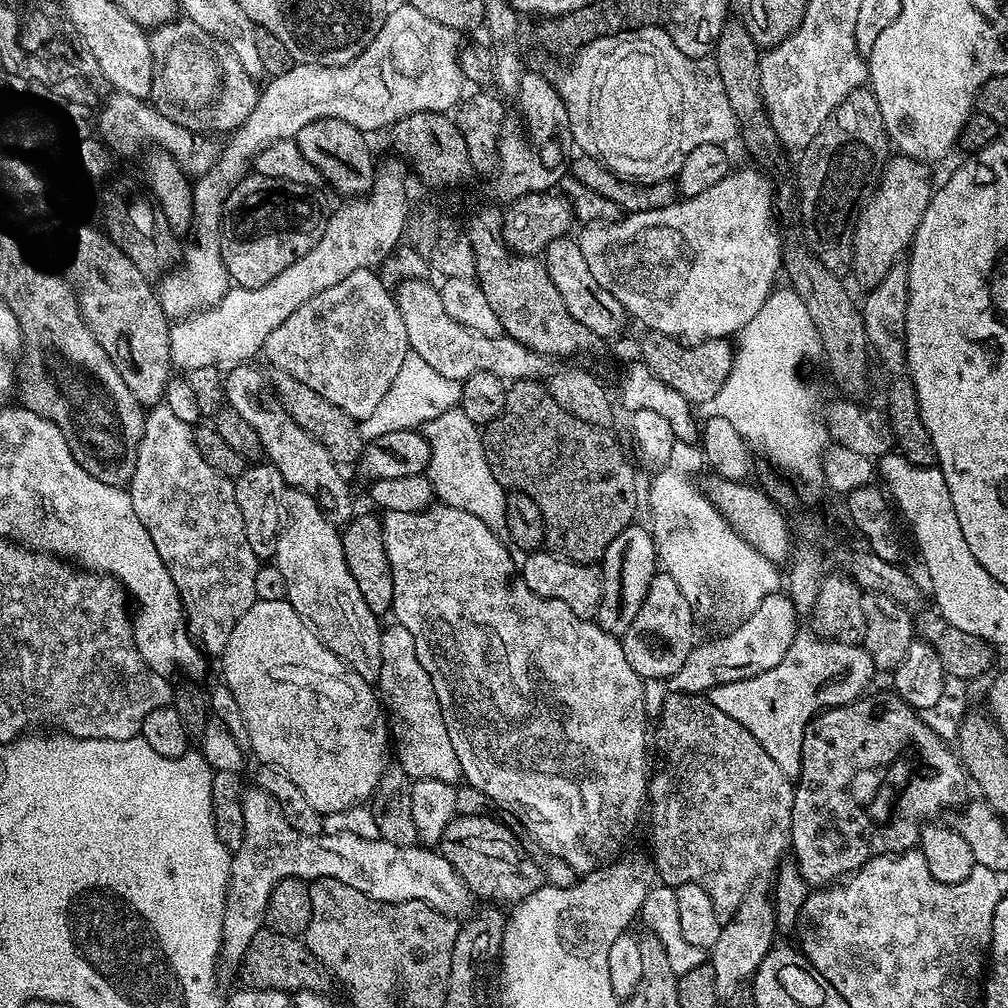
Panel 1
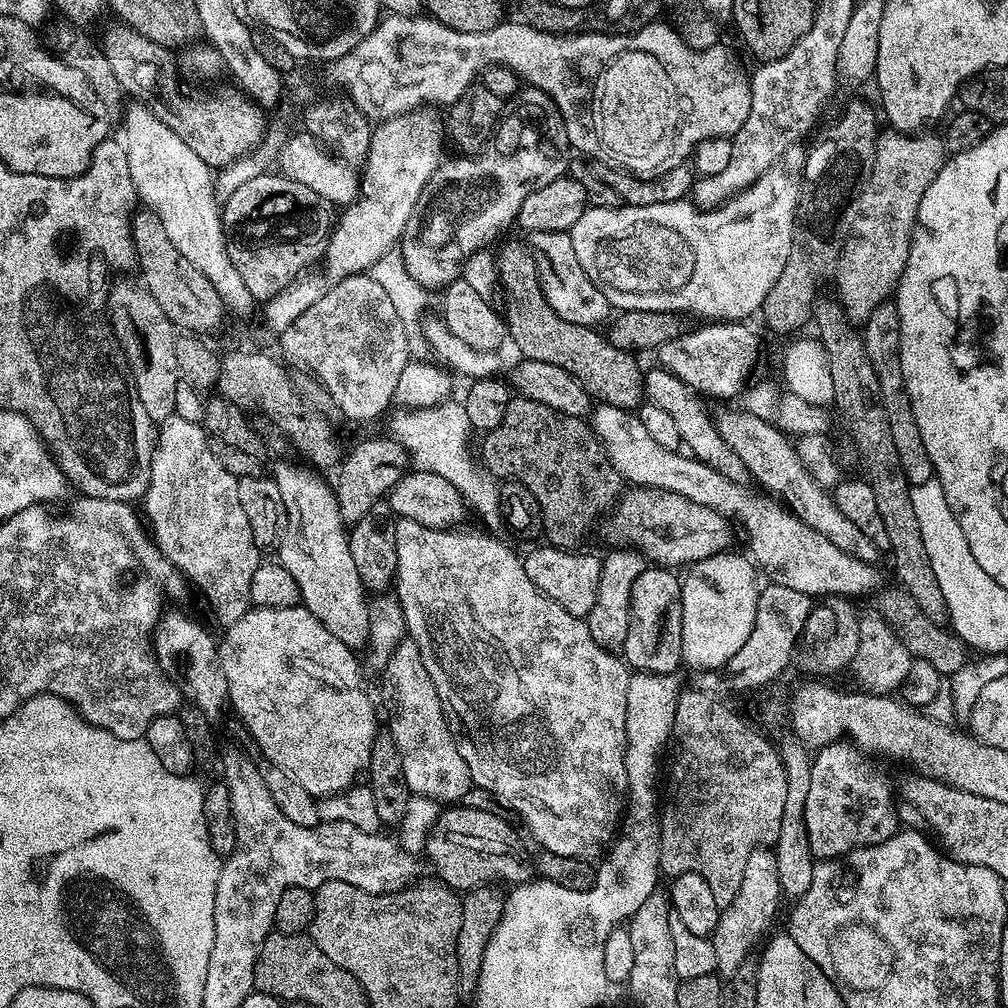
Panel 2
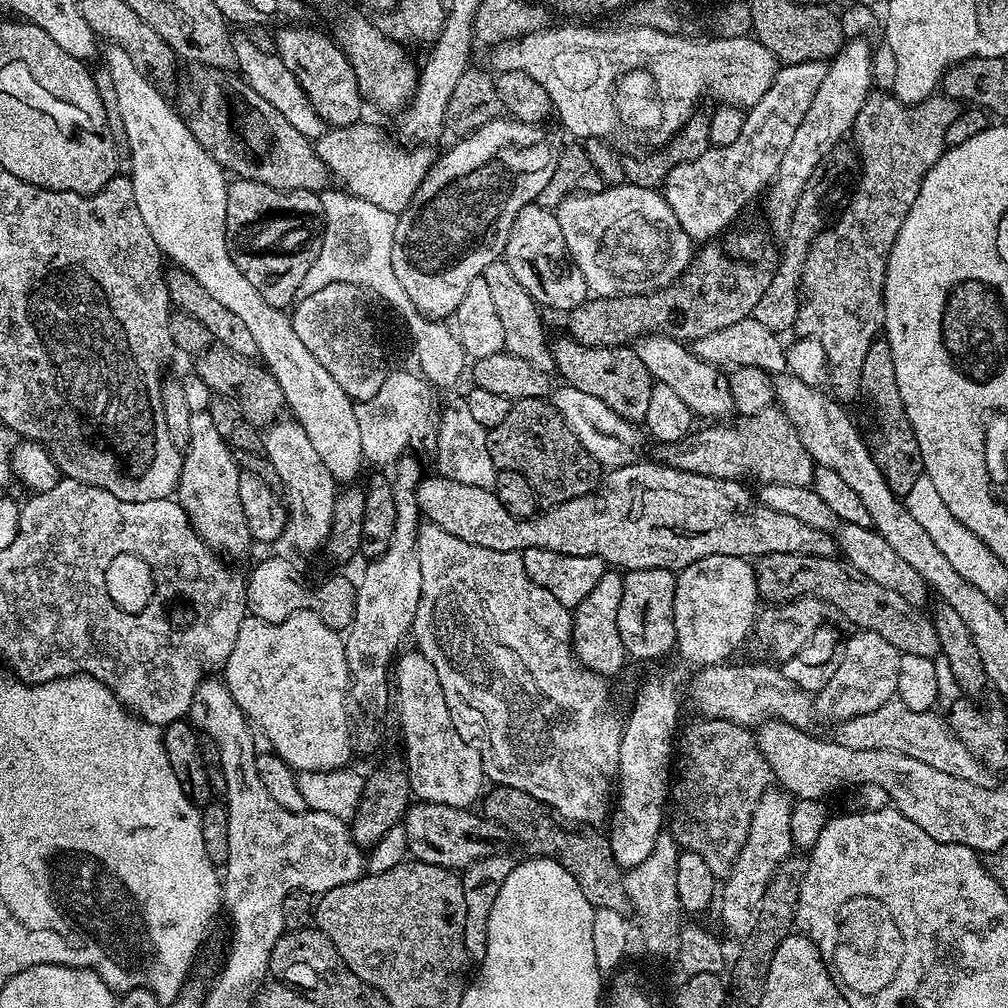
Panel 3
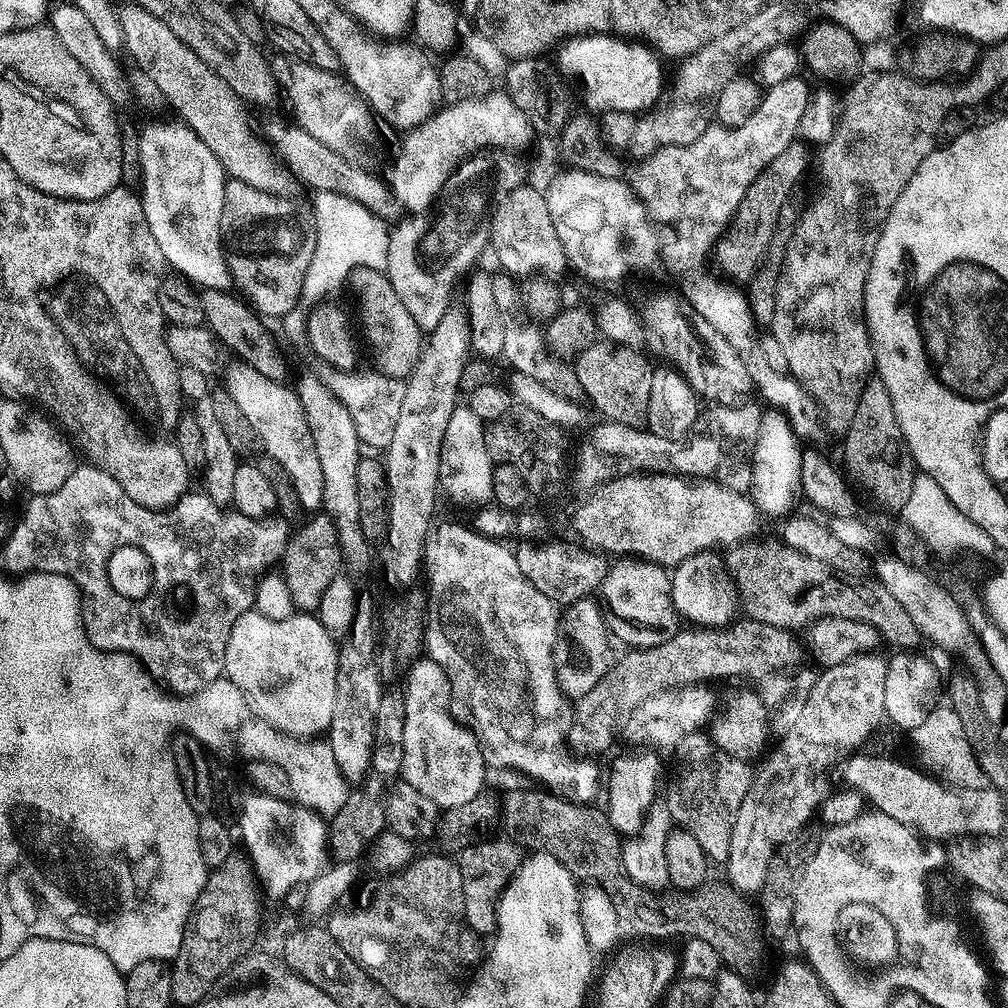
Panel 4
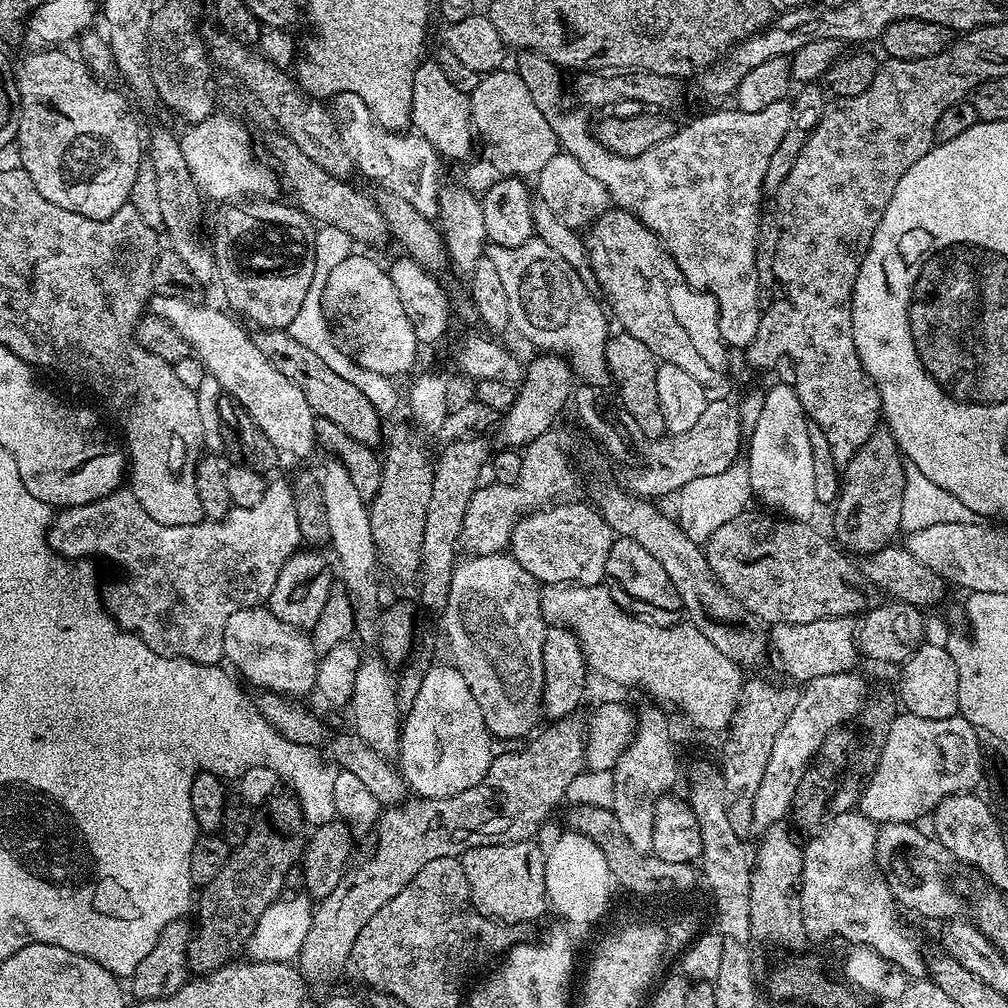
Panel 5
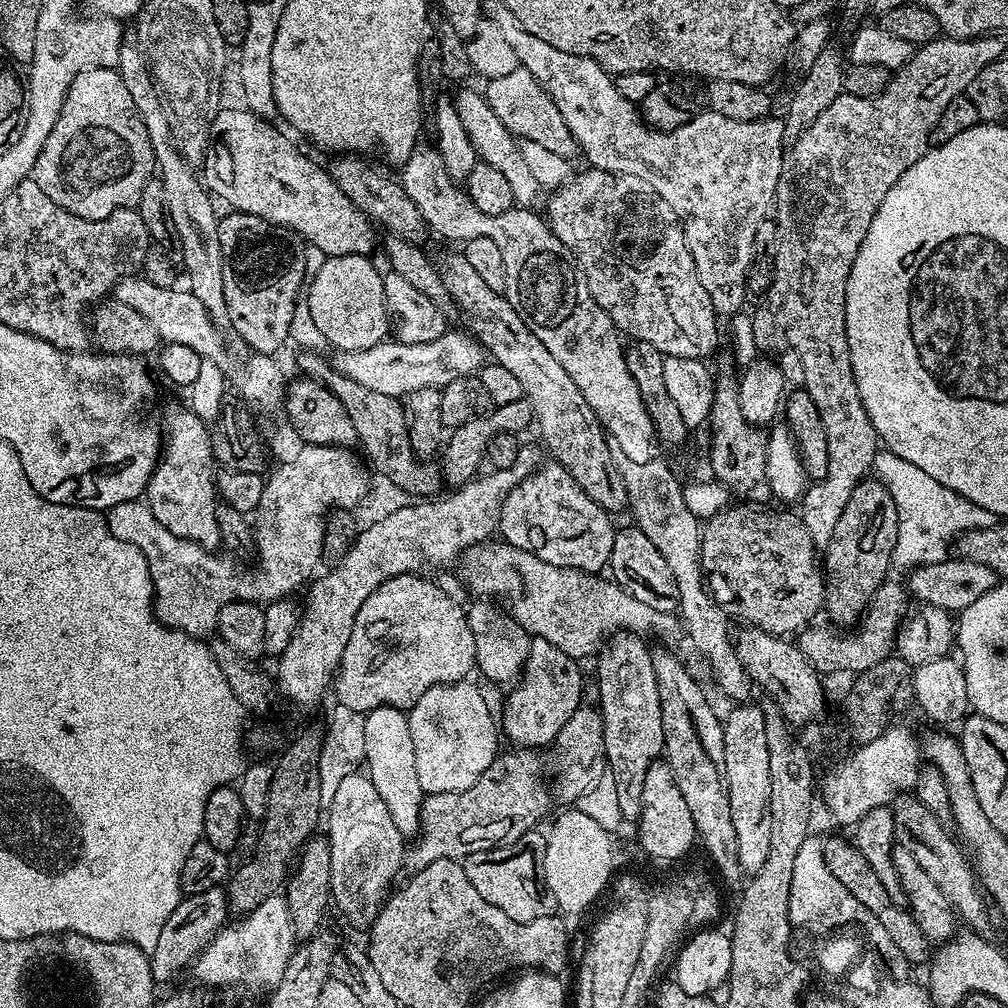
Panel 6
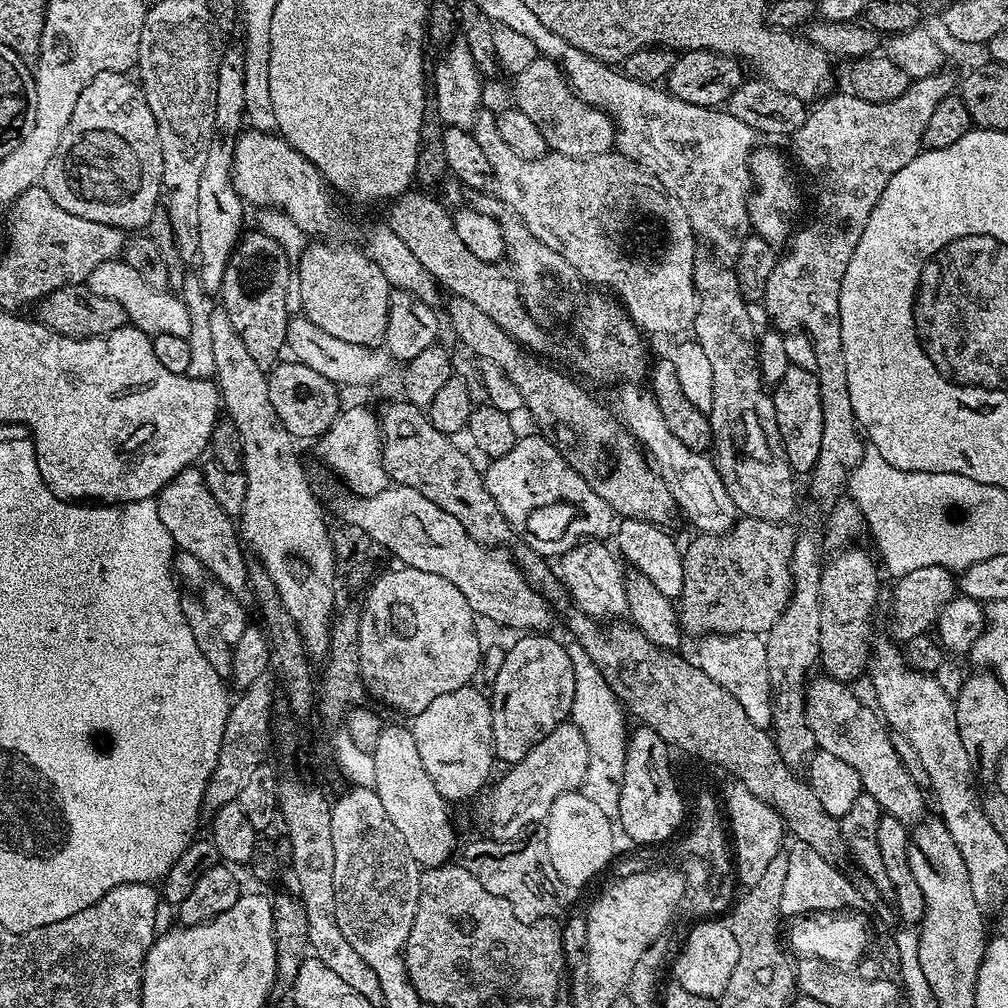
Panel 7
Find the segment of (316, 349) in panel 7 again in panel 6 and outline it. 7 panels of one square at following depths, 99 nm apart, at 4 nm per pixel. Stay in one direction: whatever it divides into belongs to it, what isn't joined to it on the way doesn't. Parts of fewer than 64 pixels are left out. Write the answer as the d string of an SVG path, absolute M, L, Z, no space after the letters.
M445 330L434 342L402 344L395 338L360 346L357 352L340 352L334 359L336 371L346 378L352 378L378 394L390 394L403 398L423 387L442 389L450 382L472 378L486 363L486 353L479 341L467 333Z

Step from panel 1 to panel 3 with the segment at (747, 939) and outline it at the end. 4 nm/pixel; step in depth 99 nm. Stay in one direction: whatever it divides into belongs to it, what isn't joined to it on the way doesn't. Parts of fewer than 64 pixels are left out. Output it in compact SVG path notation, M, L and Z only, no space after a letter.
M784 790L766 791L756 803L750 822L750 834L746 834L746 842L738 854L736 865L723 881L722 895L718 900L720 920L724 923L725 930L732 936L743 938L750 934L750 930L754 930L754 922L758 922L762 894L766 894L770 882L780 868L780 863L793 855L794 845L791 836L793 805L793 797Z

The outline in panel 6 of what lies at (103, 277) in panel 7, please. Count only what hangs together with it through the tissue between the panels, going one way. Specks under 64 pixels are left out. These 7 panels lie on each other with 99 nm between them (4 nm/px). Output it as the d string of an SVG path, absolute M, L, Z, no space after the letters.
M143 275L126 276L114 289L115 299L121 300L130 310L138 310L154 330L158 330L161 341L182 342L182 346L190 346L200 356L205 358L219 357L221 329L213 324L206 306L194 298L190 290L180 292L179 287L163 288L154 286L154 282L145 280Z

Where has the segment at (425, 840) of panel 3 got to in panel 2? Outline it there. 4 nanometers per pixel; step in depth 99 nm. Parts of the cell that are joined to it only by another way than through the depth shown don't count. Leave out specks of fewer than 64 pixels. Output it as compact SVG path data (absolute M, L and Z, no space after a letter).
M448 806L428 835L426 857L436 867L435 875L450 888L469 892L480 884L509 880L509 885L527 884L534 876L534 860L524 849L520 836L500 816L485 808Z

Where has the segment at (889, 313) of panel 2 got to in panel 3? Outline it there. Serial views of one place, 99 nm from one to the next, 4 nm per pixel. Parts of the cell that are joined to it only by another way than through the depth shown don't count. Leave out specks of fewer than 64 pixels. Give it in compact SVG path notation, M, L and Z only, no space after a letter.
M877 338L870 350L866 350L860 386L863 395L868 395L876 407L876 444L874 442L871 445L872 456L893 494L904 498L910 494L914 482L918 482L918 478L924 475L924 463L918 450L918 438L914 438L910 418L906 418L906 410L902 406L902 394L898 394L898 378L894 378L894 358L890 354L887 340Z

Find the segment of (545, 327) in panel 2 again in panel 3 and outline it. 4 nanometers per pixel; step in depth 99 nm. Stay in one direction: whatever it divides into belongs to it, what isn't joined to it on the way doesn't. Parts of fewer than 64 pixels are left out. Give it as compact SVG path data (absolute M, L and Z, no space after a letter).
M567 334L551 341L552 357L556 360L555 371L565 385L577 388L585 394L594 394L594 398L602 398L614 414L633 422L642 422L646 418L646 409L650 407L650 394L654 383L649 370L642 364L638 354L628 346L618 348L585 348Z

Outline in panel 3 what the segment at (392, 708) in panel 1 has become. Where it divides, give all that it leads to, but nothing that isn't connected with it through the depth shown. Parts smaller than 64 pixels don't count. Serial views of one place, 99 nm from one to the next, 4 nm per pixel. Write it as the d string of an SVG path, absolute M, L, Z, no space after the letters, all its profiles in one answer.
M419 650L411 651L405 651L394 664L394 696L401 708L400 730L411 795L420 802L471 809L486 788L485 757L460 737L448 709L449 697L438 682L438 670Z

